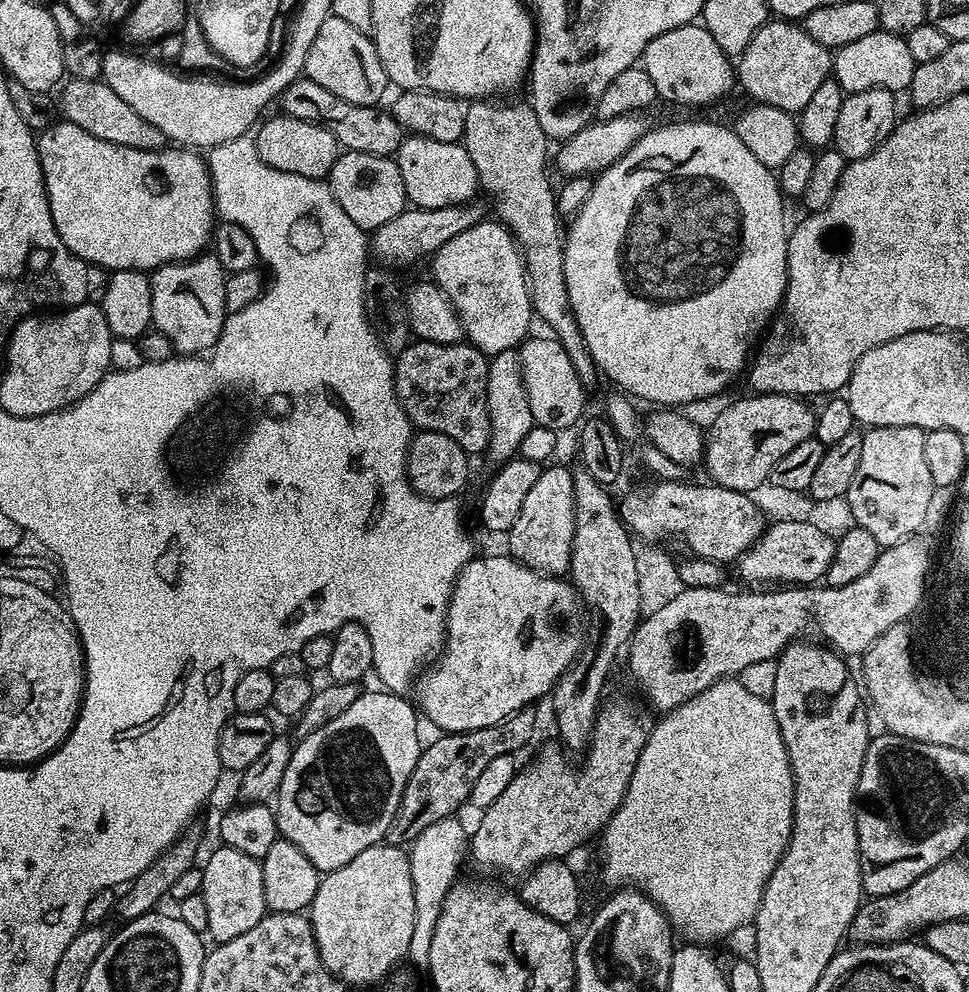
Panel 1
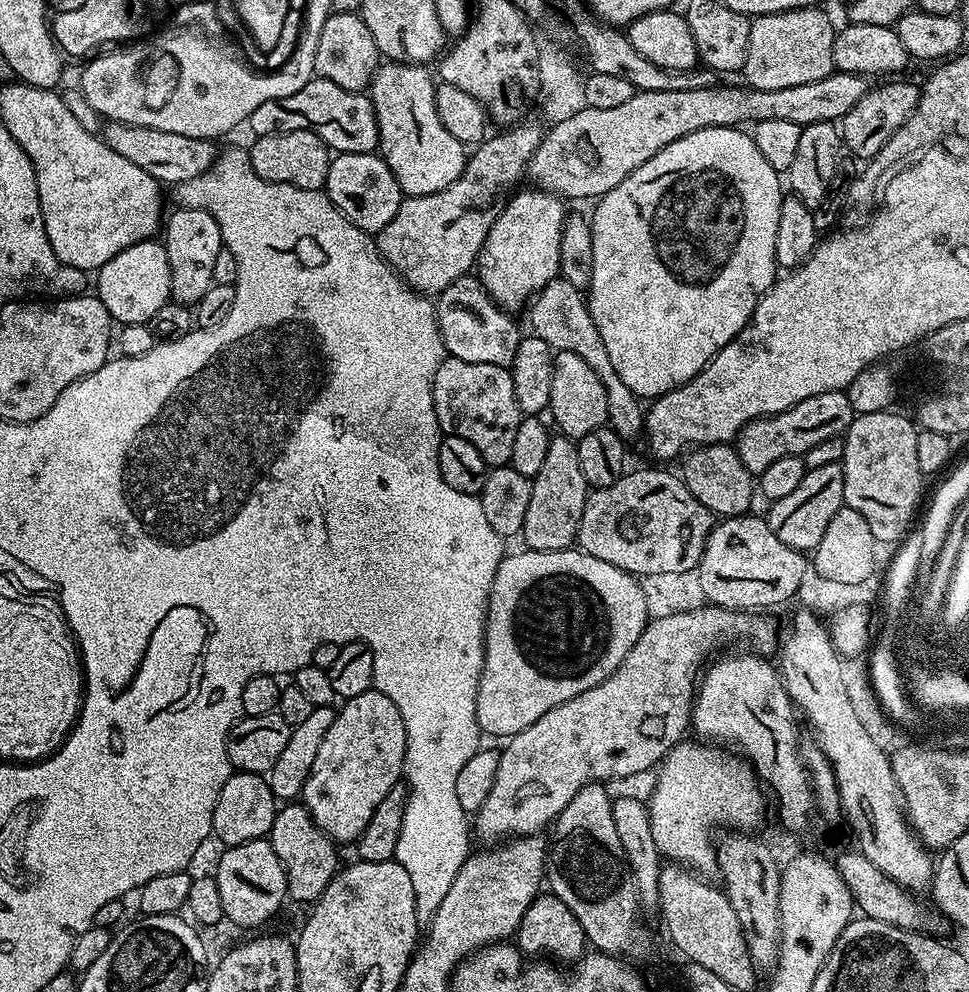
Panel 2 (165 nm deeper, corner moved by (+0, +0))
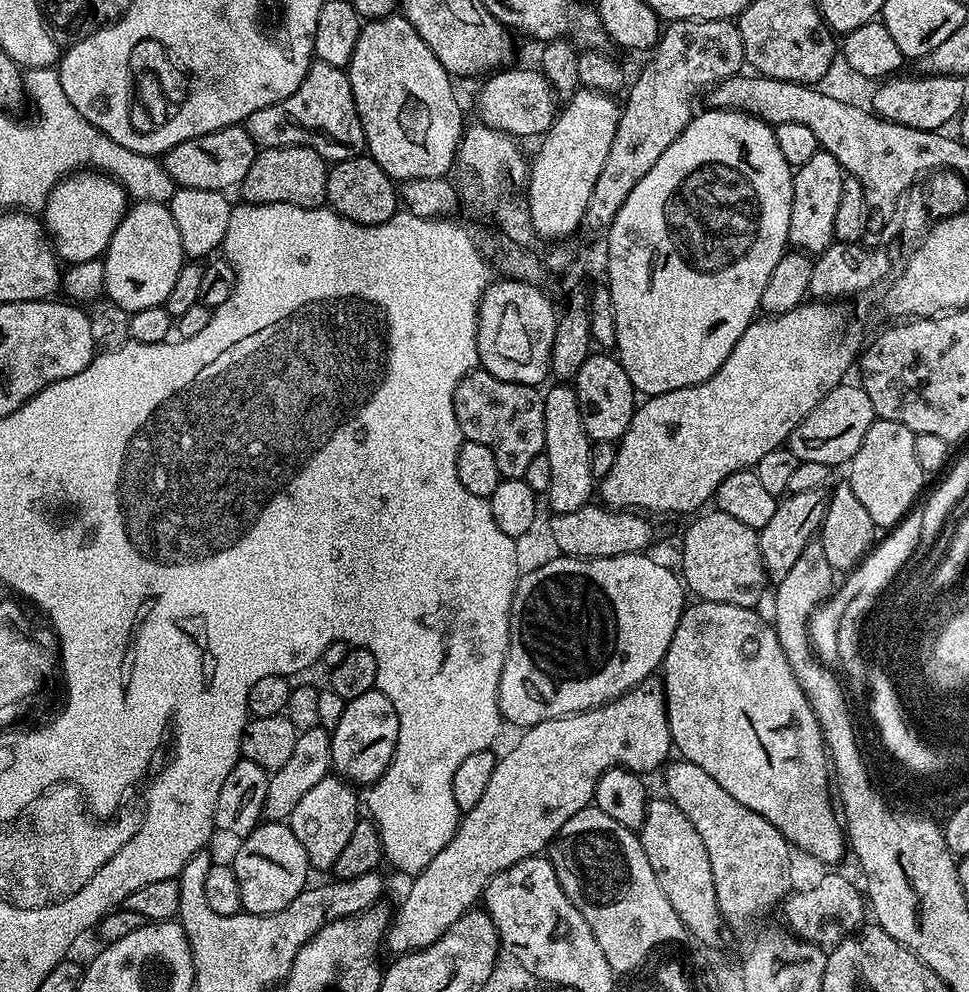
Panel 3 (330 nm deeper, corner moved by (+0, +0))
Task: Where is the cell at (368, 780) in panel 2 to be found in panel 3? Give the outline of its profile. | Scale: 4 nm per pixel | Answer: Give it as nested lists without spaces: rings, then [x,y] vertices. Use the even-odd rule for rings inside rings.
[[[378,690],[347,701],[342,718],[338,718],[338,726],[331,729],[330,735],[335,775],[356,786],[375,784],[377,778],[388,769],[398,742],[398,714],[394,714],[394,702]]]

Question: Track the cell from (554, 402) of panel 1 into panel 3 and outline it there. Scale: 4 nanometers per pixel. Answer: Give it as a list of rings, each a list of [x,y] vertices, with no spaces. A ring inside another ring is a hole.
[[[590,354],[586,362],[582,362],[582,370],[578,370],[574,381],[576,397],[582,414],[582,426],[589,440],[616,442],[630,426],[630,418],[638,407],[638,393],[615,355],[598,355],[602,356]]]

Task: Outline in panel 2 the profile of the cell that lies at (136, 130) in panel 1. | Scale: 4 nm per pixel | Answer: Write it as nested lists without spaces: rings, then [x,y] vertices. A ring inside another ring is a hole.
[[[109,123],[103,129],[102,139],[108,143],[110,150],[114,150],[114,154],[122,154],[122,158],[134,162],[134,166],[146,170],[146,174],[150,174],[150,178],[154,178],[161,186],[175,186],[182,182],[190,182],[190,178],[198,178],[198,174],[206,174],[206,170],[210,170],[218,155],[218,148],[215,148],[217,145],[211,140],[186,138],[186,134],[170,134],[170,130],[158,130],[137,124]]]

